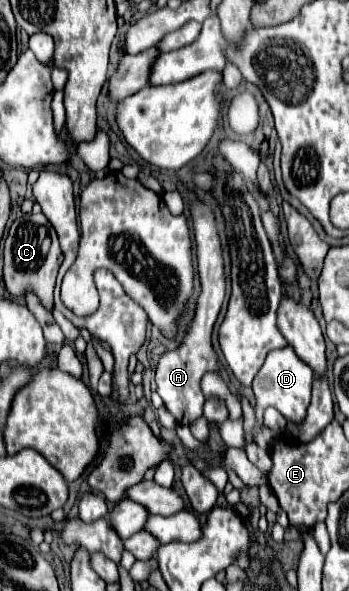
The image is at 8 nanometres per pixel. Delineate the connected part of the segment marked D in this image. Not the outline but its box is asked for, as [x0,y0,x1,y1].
[252,347,312,423]

